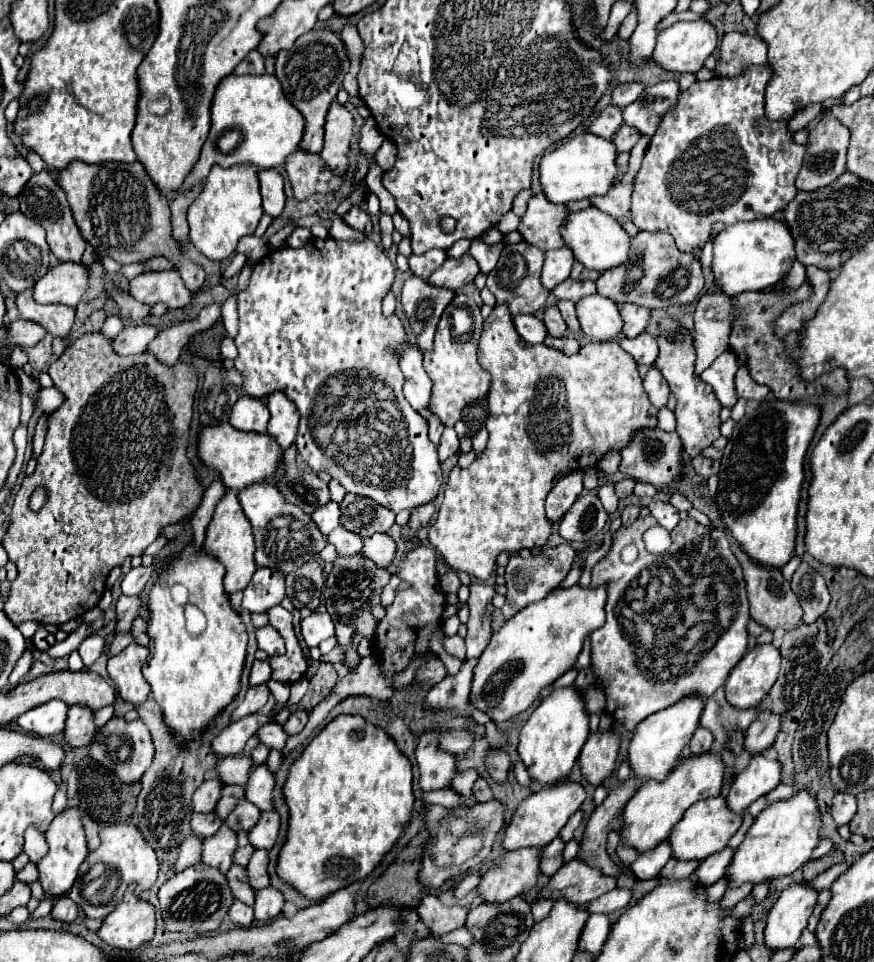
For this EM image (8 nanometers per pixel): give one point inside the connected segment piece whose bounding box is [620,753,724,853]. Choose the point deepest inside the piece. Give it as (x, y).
(655, 808)

